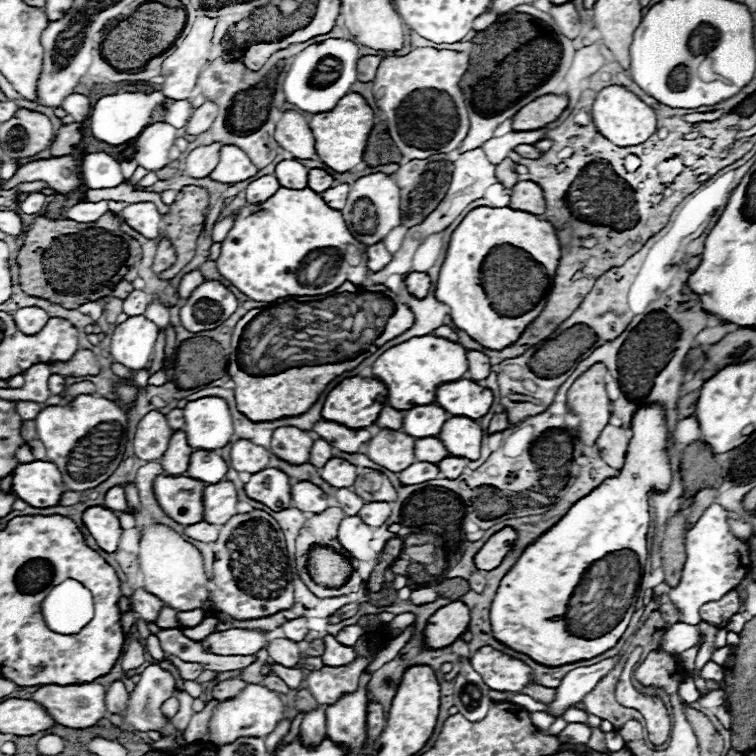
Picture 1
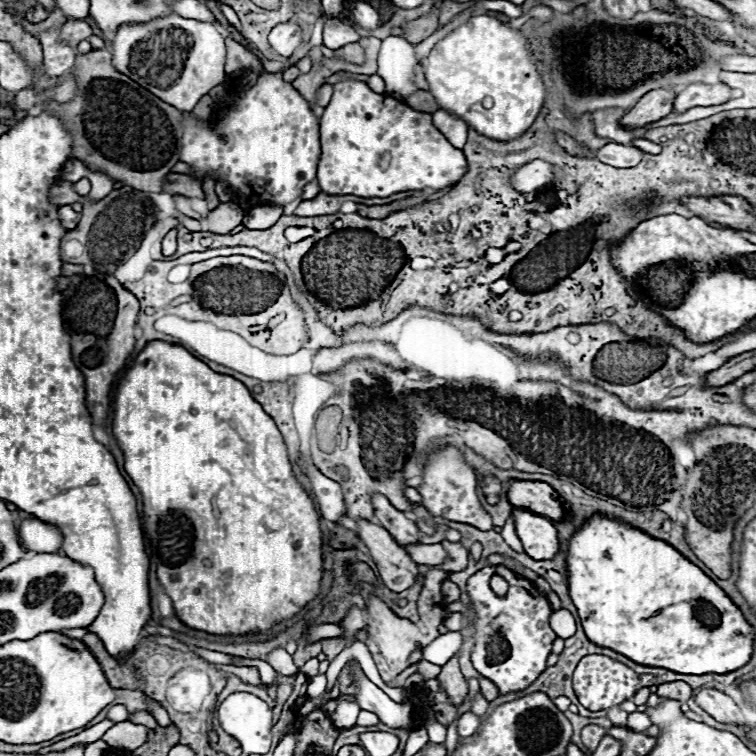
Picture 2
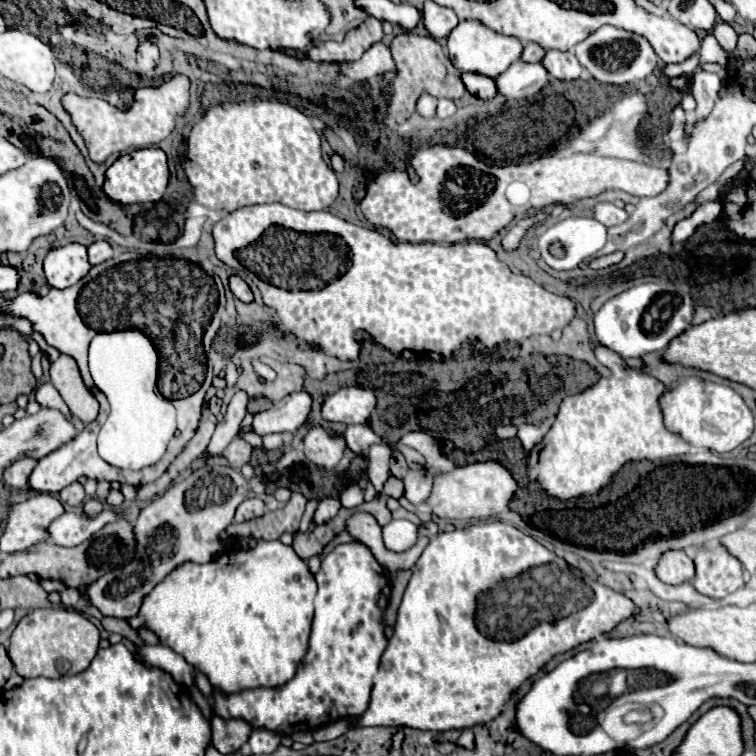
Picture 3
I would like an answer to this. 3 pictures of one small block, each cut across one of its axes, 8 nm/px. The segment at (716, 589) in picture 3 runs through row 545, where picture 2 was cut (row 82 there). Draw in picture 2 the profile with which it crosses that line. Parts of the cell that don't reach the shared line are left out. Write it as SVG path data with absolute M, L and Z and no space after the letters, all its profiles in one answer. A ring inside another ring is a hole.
M690 84L674 98L674 112L682 114L694 106L718 106L730 100L730 88L718 84Z

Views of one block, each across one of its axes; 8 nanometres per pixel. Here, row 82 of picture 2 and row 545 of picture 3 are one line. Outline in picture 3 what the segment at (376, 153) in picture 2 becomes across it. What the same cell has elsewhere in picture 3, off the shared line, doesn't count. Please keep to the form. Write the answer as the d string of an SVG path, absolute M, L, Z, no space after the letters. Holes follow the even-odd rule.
M356 540L338 544L324 556L316 582L318 594L314 598L316 614L310 646L296 676L280 688L254 688L230 696L214 688L212 710L216 710L220 718L244 718L252 728L290 736L298 730L312 732L346 716L364 714L380 666L380 656L388 646L382 622L392 592L388 572L378 564L370 548ZM382 588L384 610L378 606Z

